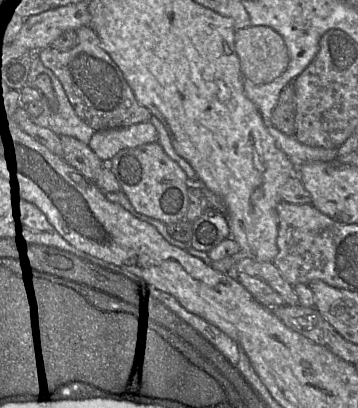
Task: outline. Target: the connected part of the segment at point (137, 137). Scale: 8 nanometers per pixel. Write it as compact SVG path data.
M150 121L126 127L96 131L88 146L104 162L119 151L158 141L158 132Z

